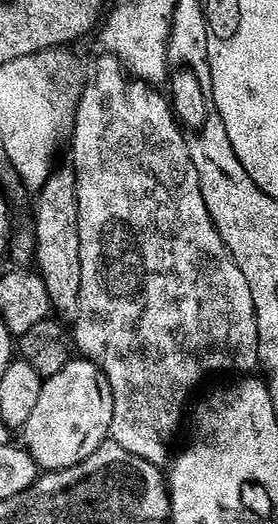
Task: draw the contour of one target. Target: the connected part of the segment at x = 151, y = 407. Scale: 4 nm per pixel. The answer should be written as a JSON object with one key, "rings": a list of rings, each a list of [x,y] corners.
{"rings":[[[102,57],[94,67],[94,76],[85,80],[80,91],[78,112],[74,114],[74,160],[72,166],[76,177],[78,194],[78,220],[80,221],[80,301],[78,318],[72,323],[72,339],[83,356],[95,363],[106,374],[108,385],[112,389],[114,412],[110,426],[110,439],[120,449],[128,449],[136,457],[148,461],[160,468],[167,466],[170,455],[170,442],[182,423],[182,414],[186,411],[186,402],[190,394],[205,381],[209,375],[222,375],[225,371],[254,373],[259,370],[258,358],[258,318],[254,312],[252,289],[234,264],[234,258],[220,237],[208,209],[204,205],[204,193],[200,189],[200,177],[196,165],[190,156],[190,145],[178,119],[175,118],[171,102],[151,84],[131,77],[119,59]]]}

